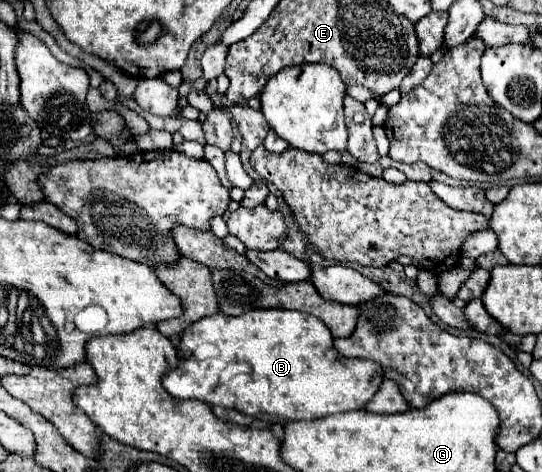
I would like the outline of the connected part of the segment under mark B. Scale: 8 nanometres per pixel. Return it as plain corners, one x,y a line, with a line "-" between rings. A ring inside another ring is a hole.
253,309
239,317
217,313
197,321
195,327
189,327
181,335
179,367
163,377
163,387
175,399
199,399
209,405
231,407
253,419
255,413
259,415
261,411
265,415
271,415
271,419
277,417
279,421
319,419
335,413
363,409
379,391
381,383
383,383
381,365
365,359
347,359
339,355
337,349
333,347
333,335
321,319
287,309
-
233,361
249,363
253,373
237,375
227,385
223,385
219,381
221,371

